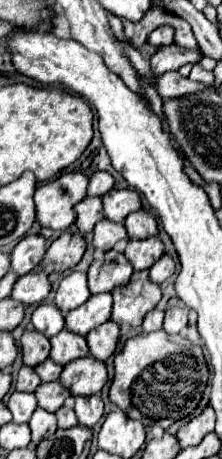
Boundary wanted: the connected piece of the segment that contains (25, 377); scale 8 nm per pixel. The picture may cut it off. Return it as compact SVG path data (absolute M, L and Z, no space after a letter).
M22 365L20 373L18 373L18 381L16 381L16 389L18 391L34 391L40 385L40 377L32 367Z

